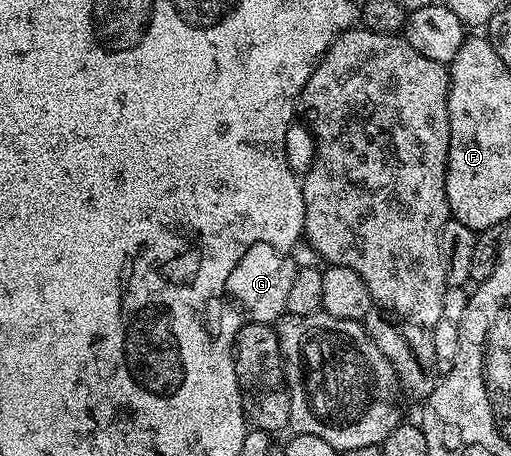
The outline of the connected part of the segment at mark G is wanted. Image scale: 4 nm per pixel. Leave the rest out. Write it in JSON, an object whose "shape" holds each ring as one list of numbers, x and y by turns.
{"shape":[[257,241,241,256,235,271,231,271,225,284,228,296,244,310,248,320,273,325,286,316,287,299,291,295,291,287,298,271,296,263,287,257,289,256,268,241]]}

